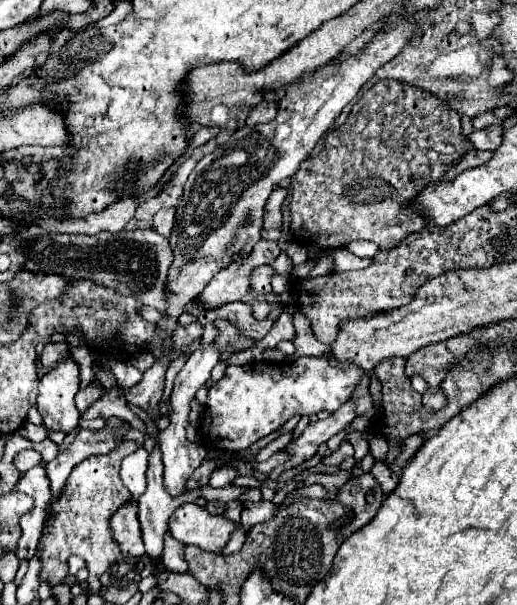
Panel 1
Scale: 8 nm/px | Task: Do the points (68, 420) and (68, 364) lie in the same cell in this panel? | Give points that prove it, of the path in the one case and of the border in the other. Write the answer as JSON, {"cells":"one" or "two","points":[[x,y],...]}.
{"cells":"one","points":[[67,392]]}

